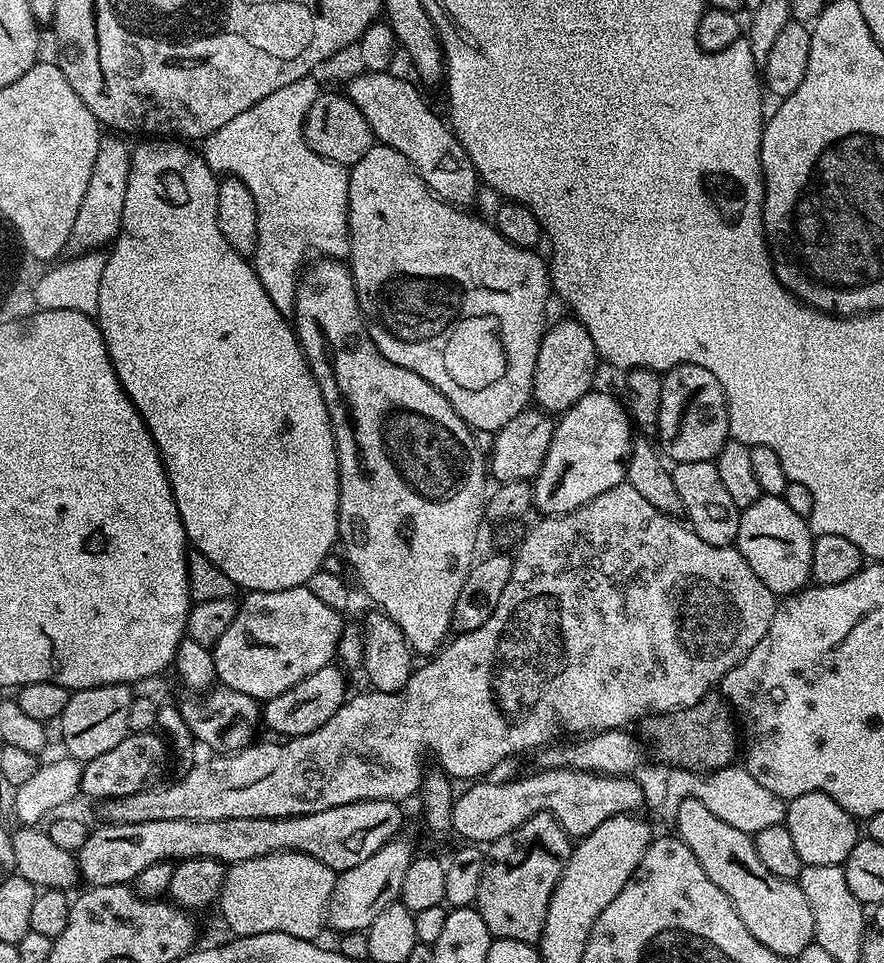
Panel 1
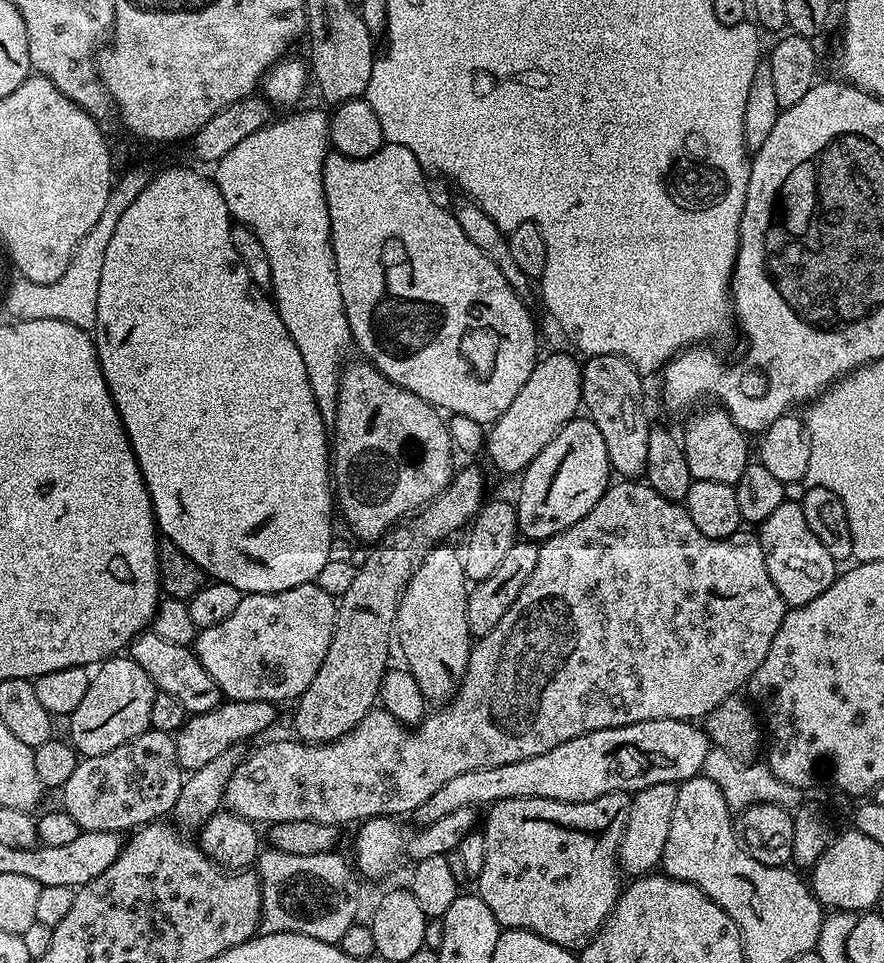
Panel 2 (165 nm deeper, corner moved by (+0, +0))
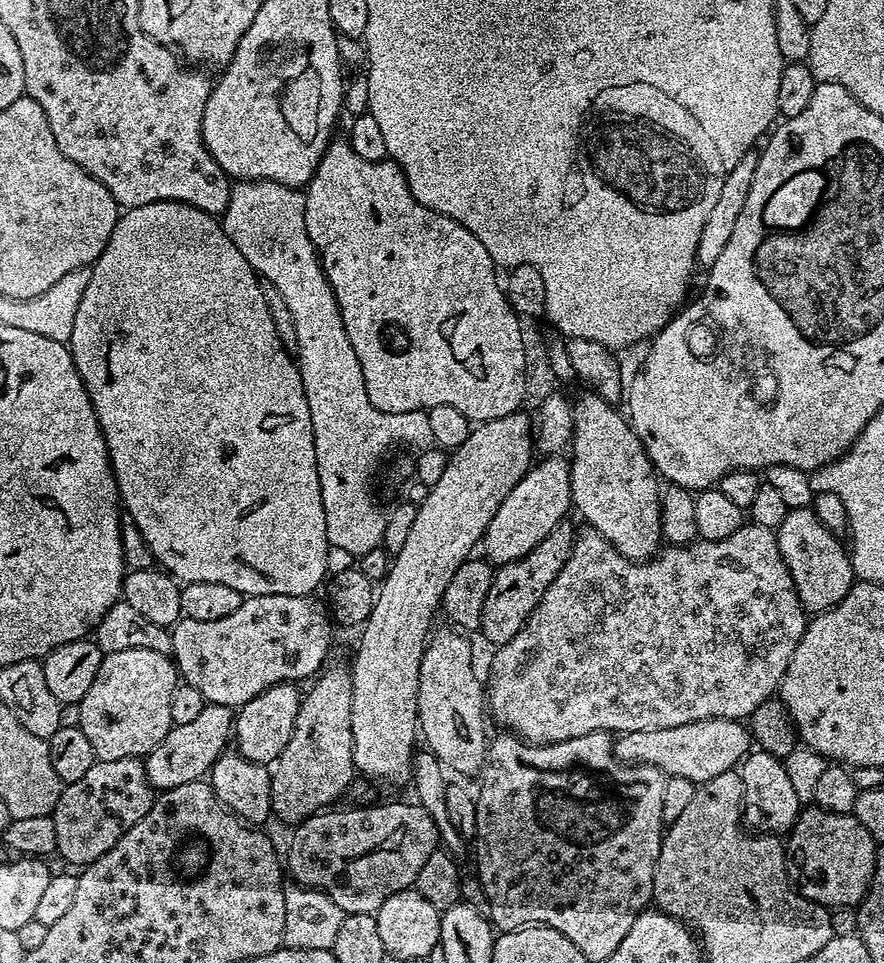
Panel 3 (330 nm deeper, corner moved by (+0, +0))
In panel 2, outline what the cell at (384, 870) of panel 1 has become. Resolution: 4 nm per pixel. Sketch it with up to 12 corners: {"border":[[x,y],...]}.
{"border":[[690,720],[594,730],[466,770],[417,825],[510,798],[586,802],[701,775]]}

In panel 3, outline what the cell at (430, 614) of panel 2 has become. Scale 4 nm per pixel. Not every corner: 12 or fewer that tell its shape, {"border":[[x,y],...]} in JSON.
{"border":[[437,627],[416,695],[427,751],[456,772],[486,760],[486,688],[463,631]]}

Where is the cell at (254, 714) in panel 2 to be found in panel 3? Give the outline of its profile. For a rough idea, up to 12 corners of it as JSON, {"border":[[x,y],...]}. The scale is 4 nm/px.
{"border":[[205,703],[143,761],[153,789],[204,780],[234,736],[233,709]]}

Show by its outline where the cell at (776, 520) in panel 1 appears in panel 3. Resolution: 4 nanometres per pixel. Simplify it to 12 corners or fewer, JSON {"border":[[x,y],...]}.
{"border":[[811,507],[775,529],[809,613],[852,589],[852,558]]}

